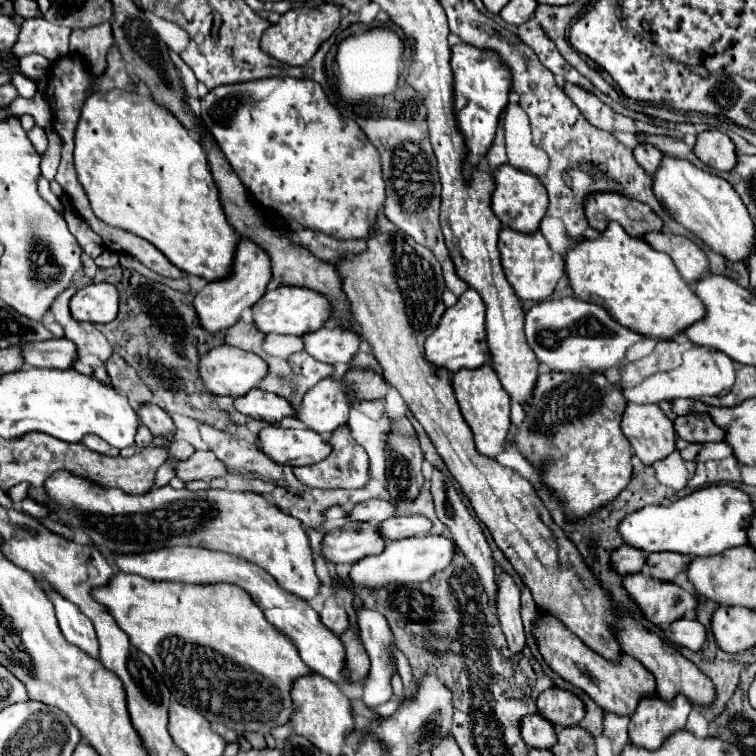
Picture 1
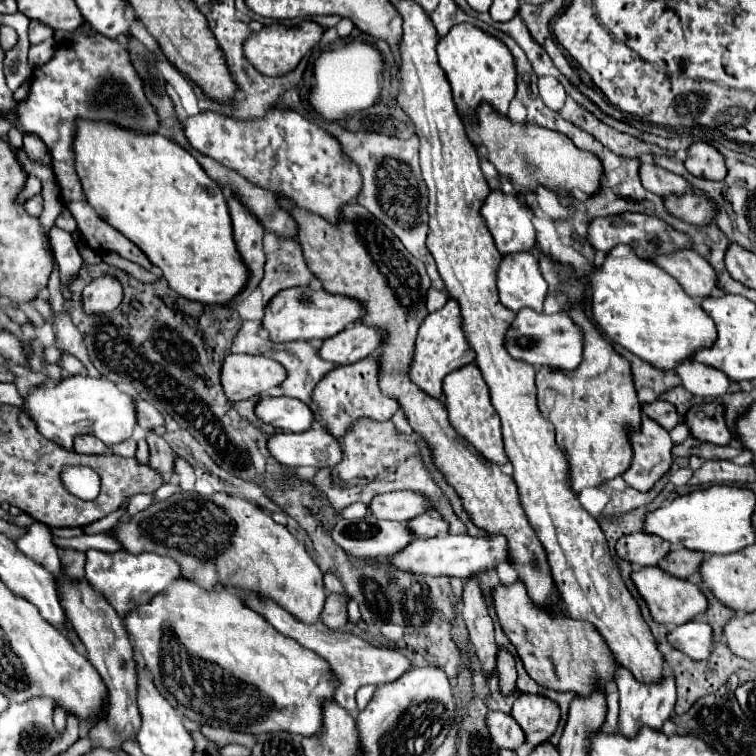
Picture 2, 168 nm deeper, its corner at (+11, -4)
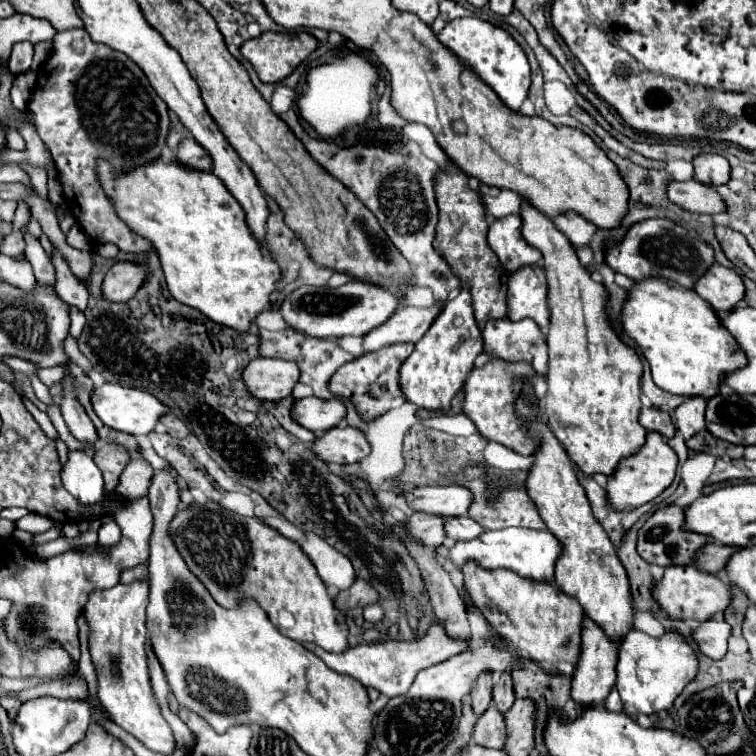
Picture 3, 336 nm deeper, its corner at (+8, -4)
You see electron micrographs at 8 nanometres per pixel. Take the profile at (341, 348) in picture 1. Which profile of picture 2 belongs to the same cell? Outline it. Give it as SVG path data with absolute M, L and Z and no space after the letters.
M351 323L341 333L323 339L317 355L335 365L349 365L369 357L379 347L379 333L361 323Z

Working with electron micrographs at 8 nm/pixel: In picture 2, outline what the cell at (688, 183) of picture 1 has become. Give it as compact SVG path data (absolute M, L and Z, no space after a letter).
M689 187L685 195L667 195L663 197L663 205L669 211L669 215L691 223L695 227L707 227L715 223L719 207L717 203L701 189Z

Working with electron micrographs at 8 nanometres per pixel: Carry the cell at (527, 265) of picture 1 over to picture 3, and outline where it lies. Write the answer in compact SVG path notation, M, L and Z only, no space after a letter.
M538 265L524 267L508 279L508 319L532 319L540 327L550 323L548 283L544 269Z

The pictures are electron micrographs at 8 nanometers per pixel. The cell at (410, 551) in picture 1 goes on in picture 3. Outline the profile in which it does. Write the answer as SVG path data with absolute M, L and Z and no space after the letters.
M506 527L500 531L486 531L480 539L472 539L468 543L456 543L452 549L438 547L438 557L452 557L454 565L460 569L466 561L482 563L484 569L510 569L520 577L534 579L534 581L548 581L554 577L554 565L562 555L562 543L550 531L538 529L520 529L520 527Z

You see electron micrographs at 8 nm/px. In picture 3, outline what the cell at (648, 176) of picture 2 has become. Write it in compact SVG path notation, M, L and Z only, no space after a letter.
M694 179L684 181L684 183L672 181L668 185L668 199L672 199L672 203L692 213L716 215L716 213L726 211L726 201L716 193L716 189L702 185Z

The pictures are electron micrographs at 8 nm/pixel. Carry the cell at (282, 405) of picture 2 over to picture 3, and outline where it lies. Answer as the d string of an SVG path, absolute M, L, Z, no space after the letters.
M298 399L292 407L292 417L310 431L328 431L346 417L346 405L342 399Z

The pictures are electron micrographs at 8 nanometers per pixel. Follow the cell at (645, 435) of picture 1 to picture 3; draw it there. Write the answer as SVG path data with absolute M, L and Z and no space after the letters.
M648 433L646 443L640 447L640 451L630 457L620 459L614 473L608 477L606 499L608 499L610 509L614 509L614 511L636 509L636 507L652 501L654 497L658 497L674 481L676 463L678 463L678 457L672 451L672 447L660 435Z

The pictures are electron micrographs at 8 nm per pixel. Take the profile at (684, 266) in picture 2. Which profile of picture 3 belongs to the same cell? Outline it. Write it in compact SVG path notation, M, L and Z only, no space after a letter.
M714 265L700 283L696 283L694 291L708 301L718 313L730 313L736 309L746 295L746 287L742 283L742 277L734 269L726 269L722 265Z

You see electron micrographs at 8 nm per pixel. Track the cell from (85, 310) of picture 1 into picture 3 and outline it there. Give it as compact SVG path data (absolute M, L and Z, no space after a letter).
M116 261L104 277L102 295L108 301L128 301L146 283L150 275L148 265L132 261Z

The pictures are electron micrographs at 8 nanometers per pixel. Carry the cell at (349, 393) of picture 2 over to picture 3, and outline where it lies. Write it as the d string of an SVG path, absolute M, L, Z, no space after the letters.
M396 343L392 347L382 347L378 351L370 351L370 353L364 353L360 357L352 359L350 363L340 367L332 375L330 391L334 395L342 395L346 399L352 397L358 413L366 421L372 421L372 419L384 415L392 407L400 407L404 403L404 397L398 391L398 371L400 371L400 363L410 355L412 349L414 349L412 343Z

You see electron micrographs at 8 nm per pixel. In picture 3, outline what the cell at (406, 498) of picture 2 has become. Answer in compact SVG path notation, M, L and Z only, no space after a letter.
M462 485L416 487L414 491L406 493L406 497L414 511L434 515L452 515L452 517L466 515L472 505L472 493Z

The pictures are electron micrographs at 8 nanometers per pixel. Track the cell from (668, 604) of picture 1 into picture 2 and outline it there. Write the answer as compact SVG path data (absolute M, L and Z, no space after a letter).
M643 567L639 571L633 571L631 579L633 579L639 595L647 603L655 623L681 625L681 623L691 621L695 615L705 613L705 609L707 609L707 599L705 599L705 595L701 593L701 589L697 585L691 585L683 579L681 581L673 579L671 575L665 575L665 571L661 571L659 567Z

